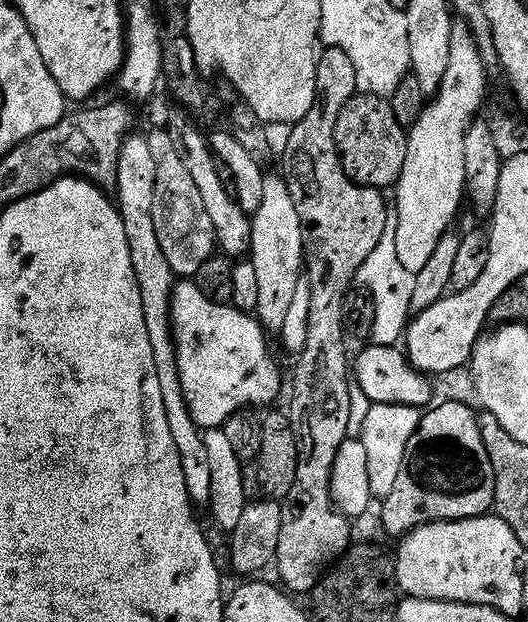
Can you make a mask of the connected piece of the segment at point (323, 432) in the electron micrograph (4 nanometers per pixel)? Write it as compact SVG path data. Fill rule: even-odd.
M321 50L316 71L316 99L312 111L289 130L286 150L281 150L281 176L296 203L304 239L304 273L308 278L311 310L306 325L306 345L294 365L294 394L288 416L296 435L296 483L281 502L282 526L276 558L277 580L291 594L314 592L328 567L350 548L351 522L334 506L330 484L336 451L347 440L349 385L352 365L346 361L348 334L344 327L344 299L357 282L360 267L372 255L384 234L388 201L377 189L367 189L351 179L338 158L334 132L340 111L358 93L356 67L344 51Z

